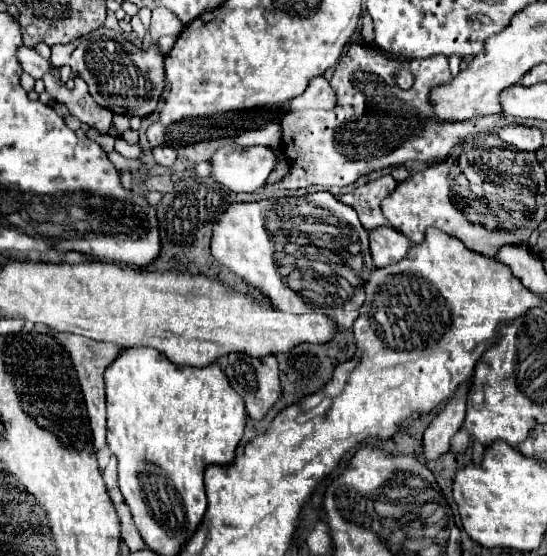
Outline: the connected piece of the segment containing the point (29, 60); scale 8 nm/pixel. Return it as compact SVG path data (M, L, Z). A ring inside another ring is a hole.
M26 46L18 48L18 62L20 62L22 70L24 70L26 74L30 74L34 80L42 78L42 76L50 70L48 60L44 60L42 56L38 56L38 54L36 54L36 50L26 48Z

